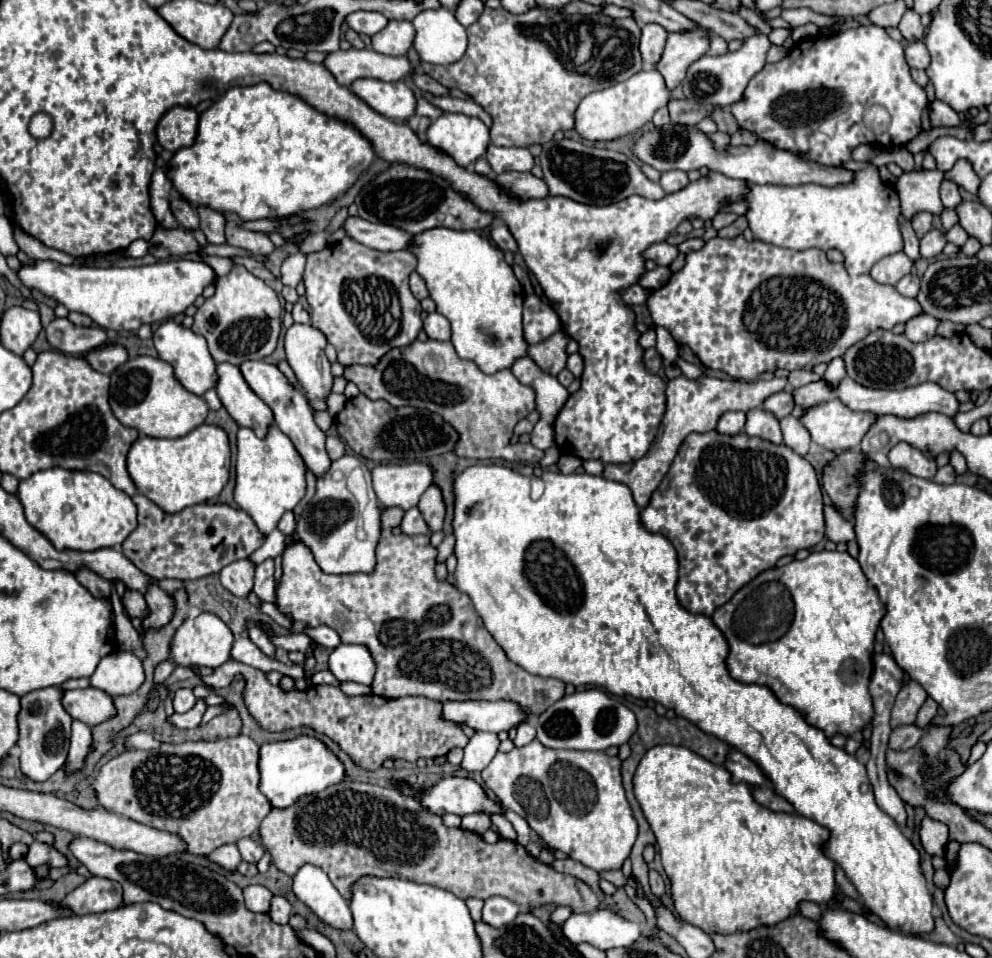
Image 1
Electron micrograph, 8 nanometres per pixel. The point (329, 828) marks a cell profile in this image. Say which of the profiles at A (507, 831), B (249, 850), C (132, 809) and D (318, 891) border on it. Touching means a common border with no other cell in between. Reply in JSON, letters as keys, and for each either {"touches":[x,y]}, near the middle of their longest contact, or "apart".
{"A":{"touches":[509,839]},"B":{"touches":[261,843]},"C":{"touches":[261,820]},"D":{"touches":[325,873]}}

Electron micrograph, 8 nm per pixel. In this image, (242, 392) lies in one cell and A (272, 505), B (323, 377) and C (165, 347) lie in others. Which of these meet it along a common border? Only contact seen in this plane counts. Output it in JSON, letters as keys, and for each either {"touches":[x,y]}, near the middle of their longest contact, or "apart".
{"A":{"touches":[255,432]},"B":"apart","C":{"touches":[216,376]}}

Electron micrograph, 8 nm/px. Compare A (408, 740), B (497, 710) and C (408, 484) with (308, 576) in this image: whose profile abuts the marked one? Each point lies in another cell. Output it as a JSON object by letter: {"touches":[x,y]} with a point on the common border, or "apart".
{"A":{"touches":[405,696]},"B":{"touches":[490,700]},"C":{"touches":[393,506]}}

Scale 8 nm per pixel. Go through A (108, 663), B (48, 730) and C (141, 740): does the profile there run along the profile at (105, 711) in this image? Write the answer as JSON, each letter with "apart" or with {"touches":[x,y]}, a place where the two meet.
{"A":{"touches":[103,691]},"B":{"touches":[65,707]},"C":"apart"}

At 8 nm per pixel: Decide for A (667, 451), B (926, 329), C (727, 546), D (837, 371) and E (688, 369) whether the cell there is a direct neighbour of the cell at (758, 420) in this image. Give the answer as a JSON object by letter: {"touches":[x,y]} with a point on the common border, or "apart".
{"A":{"touches":[753,408]},"B":"apart","C":{"touches":[761,438]},"D":"apart","E":"apart"}

